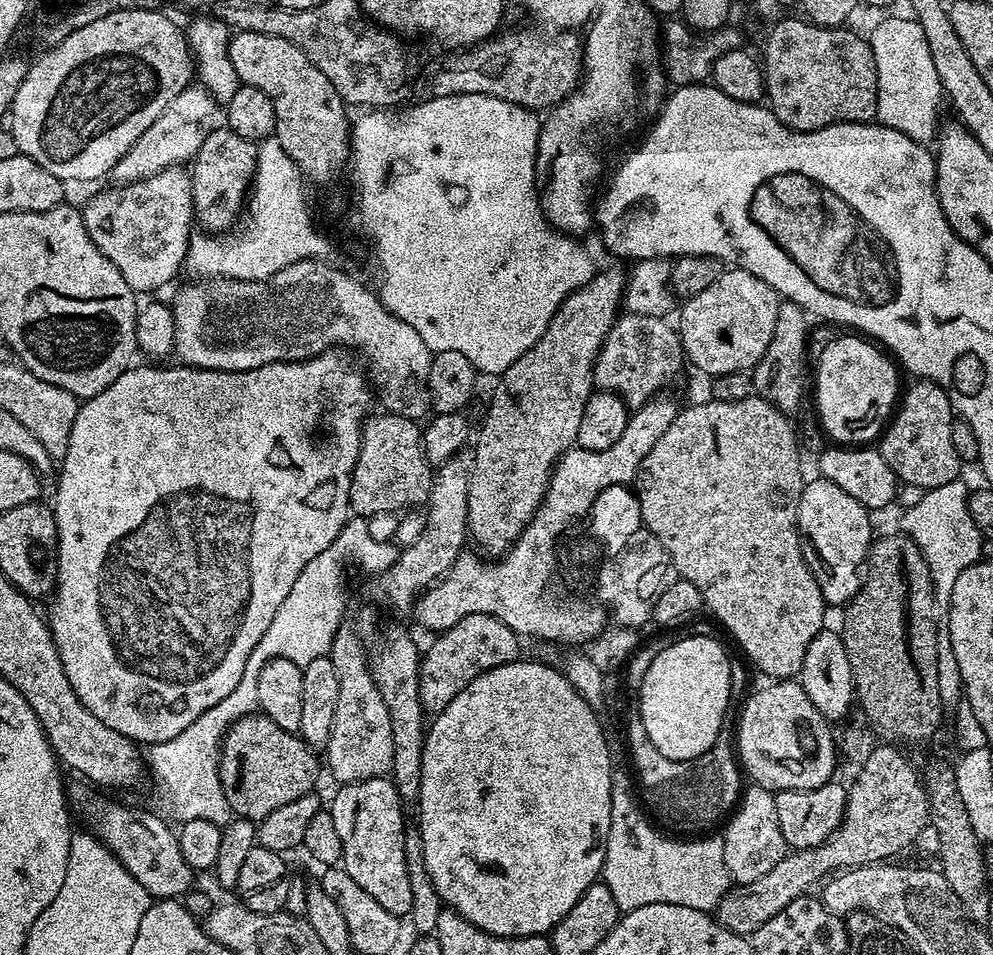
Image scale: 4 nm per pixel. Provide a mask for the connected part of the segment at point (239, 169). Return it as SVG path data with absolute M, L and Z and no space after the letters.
M227 126L213 127L210 134L206 134L206 142L198 150L198 154L190 161L190 175L192 177L192 207L195 219L201 229L212 234L224 234L236 219L241 219L246 208L246 197L250 192L250 185L253 176L256 174L256 159L260 153L257 141L241 138L239 134L234 134Z

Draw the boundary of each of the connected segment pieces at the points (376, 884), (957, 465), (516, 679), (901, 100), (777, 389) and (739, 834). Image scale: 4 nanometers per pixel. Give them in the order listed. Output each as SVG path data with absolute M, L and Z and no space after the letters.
M379 776L370 778L362 782L353 784L341 784L335 789L336 797L332 800L330 811L333 816L335 829L342 840L342 867L345 872L370 894L370 898L375 898L380 905L390 914L401 918L407 917L410 910L410 878L406 874L406 862L404 861L404 812L400 792L396 789L391 779Z
M916 378L911 382L905 392L903 389L902 399L879 437L878 450L901 485L920 486L925 490L946 486L946 482L958 479L962 469L958 450L954 450L952 403L946 390L933 380Z
M521 658L510 662L506 666L498 666L494 670L486 670L486 674L482 674L478 678L474 678L474 682L470 682L470 686L466 686L466 690L462 690L462 694L458 694L458 698L454 698L450 702L450 706L446 706L442 711L435 713L433 722L427 729L424 738L424 749L422 750L422 786L420 787L420 798L418 807L420 807L420 837L422 838L422 854L426 858L426 870L430 874L430 882L434 882L434 886L440 891L441 901L451 911L462 914L462 918L466 918L474 926L478 926L484 932L489 932L492 936L502 936L511 938L513 936L542 936L563 918L570 906L574 906L574 902L578 902L578 898L582 898L582 894L586 894L586 890L591 884L597 883L601 879L604 871L604 859L606 858L606 842L610 834L610 802L612 801L612 773L614 765L612 765L612 752L608 749L608 740L604 737L604 728L600 725L597 709L592 708L582 698L574 685L564 677L563 671L559 667L551 668L548 664L539 664L536 660L527 660Z
M892 16L873 30L870 43L878 74L876 120L919 144L935 141L942 124L940 100L945 99L945 94L938 70L934 70L934 58L930 58L930 46L926 34L922 34L922 26L915 18Z
M781 303L778 322L774 322L774 338L766 346L766 354L752 369L750 375L755 395L768 400L779 412L792 414L804 400L804 391L810 388L810 364L808 368L808 320L809 313L798 304Z
M748 786L734 809L727 817L724 832L722 831L722 854L728 867L728 875L737 885L758 882L782 862L786 854L786 845L782 838L782 829L778 827L778 806L773 793L767 788Z

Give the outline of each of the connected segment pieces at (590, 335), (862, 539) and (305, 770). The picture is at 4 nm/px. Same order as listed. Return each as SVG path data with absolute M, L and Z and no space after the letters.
M604 268L601 272L599 269L585 288L574 290L564 299L554 318L550 318L550 326L546 326L542 338L538 338L538 342L534 342L534 346L495 381L496 389L492 392L488 413L480 424L480 433L474 436L468 499L468 531L471 539L480 543L481 553L500 558L515 544L544 500L556 464L576 444L586 402L594 391L592 375L596 356L621 315L625 287L625 269L624 272L620 268Z
M823 478L809 479L804 485L796 507L800 529L800 542L804 545L804 560L822 590L825 605L847 605L860 589L862 573L866 568L868 549L872 546L872 520L869 509L850 498L846 490L834 486L834 482Z
M253 714L237 720L220 742L220 781L226 802L230 802L233 813L239 819L259 822L266 818L266 814L274 814L274 810L286 806L286 802L294 802L294 798L302 798L315 789L312 787L320 772L316 756L317 753L299 735L282 730L282 726L274 726L274 722L270 722L270 718L263 714Z

